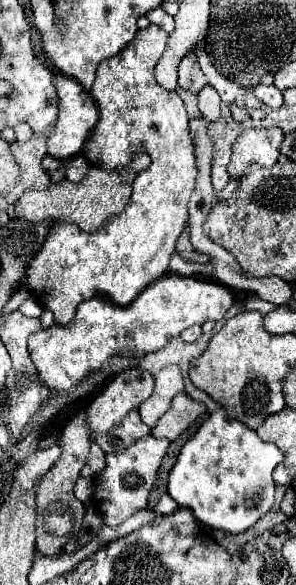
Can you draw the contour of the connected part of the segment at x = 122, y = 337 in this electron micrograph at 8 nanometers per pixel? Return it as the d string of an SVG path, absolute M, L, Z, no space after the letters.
M175 273L163 275L143 293L121 307L105 297L93 297L79 305L73 321L65 327L53 325L39 329L29 337L29 355L37 367L39 381L53 389L67 393L71 385L79 383L91 371L97 371L117 351L159 351L191 325L205 321L219 321L233 305L233 293L217 281L201 281L195 277L181 277Z

